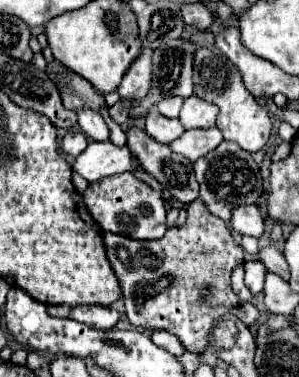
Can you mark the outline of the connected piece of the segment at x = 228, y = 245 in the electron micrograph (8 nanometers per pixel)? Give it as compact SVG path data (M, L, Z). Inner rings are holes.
M195 199L193 203L187 205L187 221L179 229L169 229L163 239L157 241L137 241L113 233L103 233L105 239L105 249L107 257L113 265L113 271L119 279L119 285L123 289L123 299L125 299L125 313L127 319L145 331L169 331L173 333L187 351L191 353L205 353L209 349L209 331L213 329L213 323L217 317L223 313L233 313L239 317L247 327L255 325L259 319L259 309L253 303L241 301L233 289L231 289L231 273L237 265L245 261L245 251L241 249L239 243L235 243L231 229L227 227L225 221L213 217L201 199ZM201 289L211 289L213 295L209 301L201 301Z

